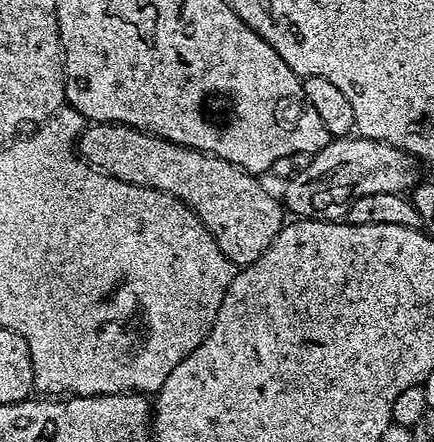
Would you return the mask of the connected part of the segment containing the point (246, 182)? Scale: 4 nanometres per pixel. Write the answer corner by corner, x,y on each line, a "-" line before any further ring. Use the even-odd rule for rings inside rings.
110,121
89,123
77,137
75,148
78,157
82,157
92,169
141,189
158,189
178,197
204,223
219,251
227,255
234,267
255,263
255,259
271,247
286,220
282,202
278,198
276,201
257,182
260,180
254,174
245,172
230,161
210,153
200,153
198,149
187,149
162,137
144,133
142,129

